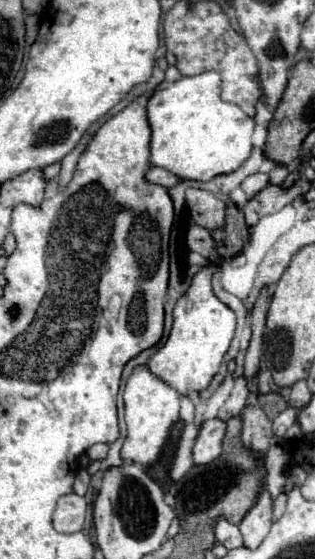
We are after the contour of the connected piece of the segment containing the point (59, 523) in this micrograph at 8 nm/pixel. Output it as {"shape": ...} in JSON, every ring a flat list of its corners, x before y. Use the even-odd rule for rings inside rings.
{"shape":[[76,493,64,495,58,499,54,511,54,529,60,533,76,533,82,531,86,517,86,501]]}

